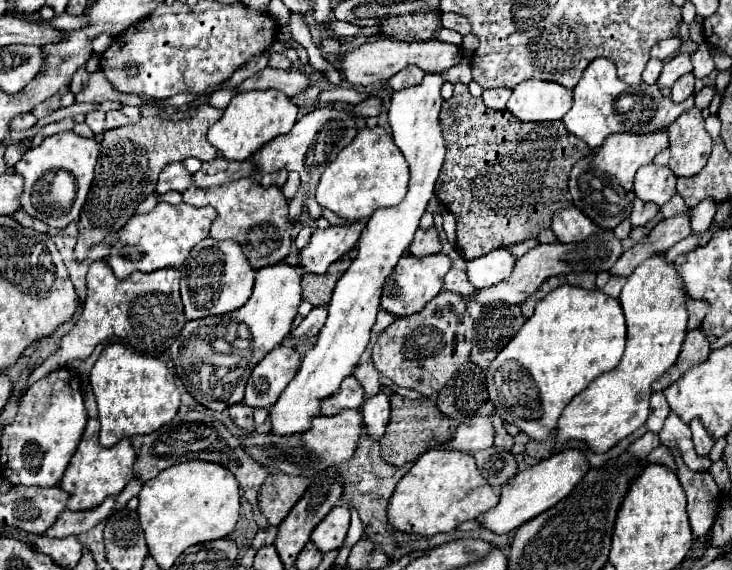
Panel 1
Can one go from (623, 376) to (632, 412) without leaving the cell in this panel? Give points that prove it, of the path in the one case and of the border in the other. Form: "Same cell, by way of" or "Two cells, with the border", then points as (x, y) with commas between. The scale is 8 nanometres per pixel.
Same cell, by way of (627, 394)

